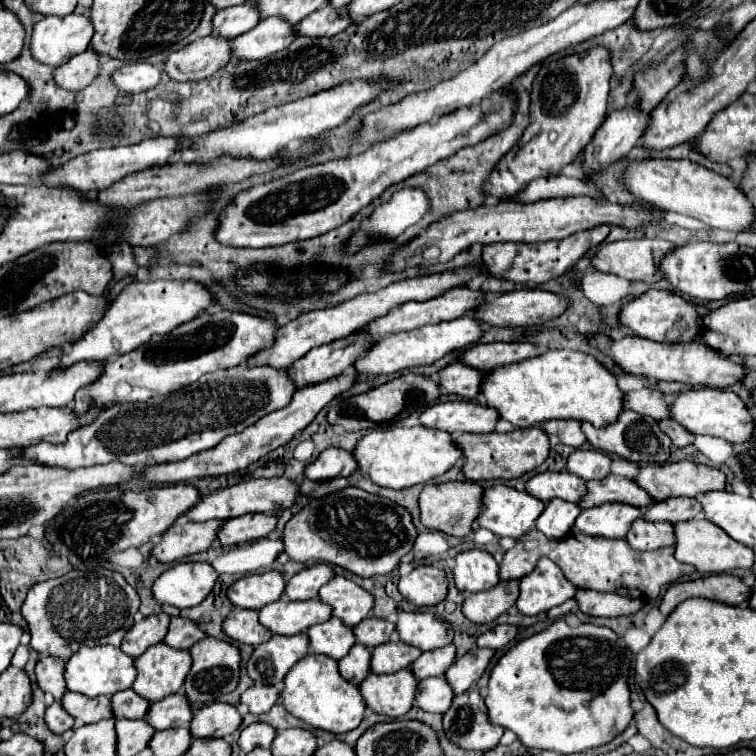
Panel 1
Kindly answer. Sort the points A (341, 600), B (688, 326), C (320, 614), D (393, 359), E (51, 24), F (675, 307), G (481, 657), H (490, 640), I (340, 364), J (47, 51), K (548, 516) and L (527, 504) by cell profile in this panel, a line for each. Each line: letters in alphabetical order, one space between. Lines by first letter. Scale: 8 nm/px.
A
B F
C
D
E J
G
H
I
K
L

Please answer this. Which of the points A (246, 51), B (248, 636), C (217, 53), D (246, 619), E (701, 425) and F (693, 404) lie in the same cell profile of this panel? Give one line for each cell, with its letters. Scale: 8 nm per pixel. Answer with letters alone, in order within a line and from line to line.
A
B D
C
E F

